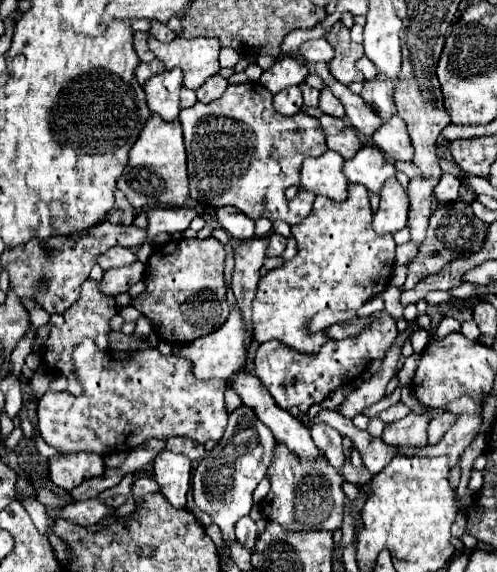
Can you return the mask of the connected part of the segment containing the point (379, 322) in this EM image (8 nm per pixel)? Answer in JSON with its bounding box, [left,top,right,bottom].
[254,310,398,416]

